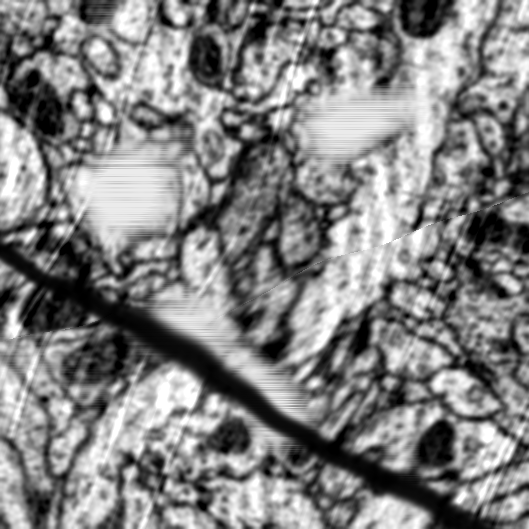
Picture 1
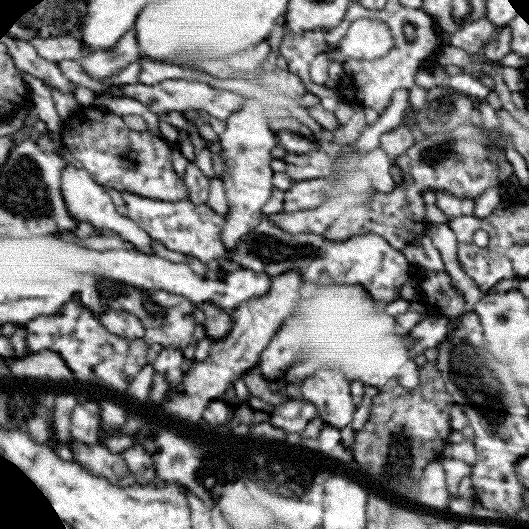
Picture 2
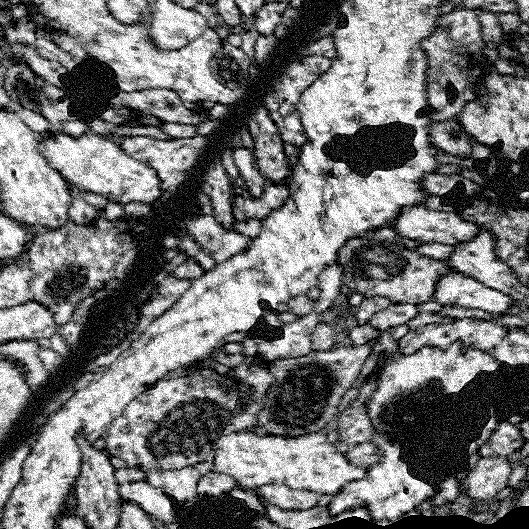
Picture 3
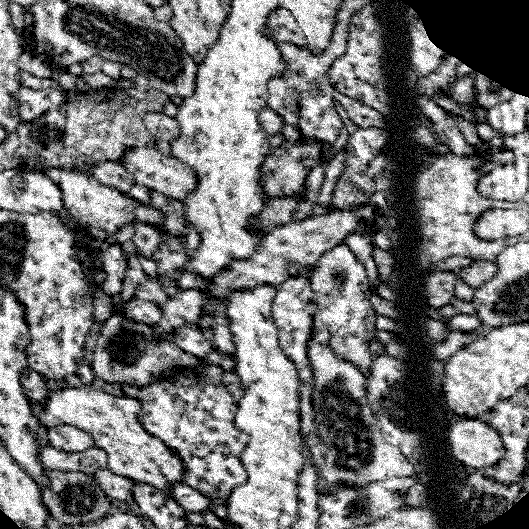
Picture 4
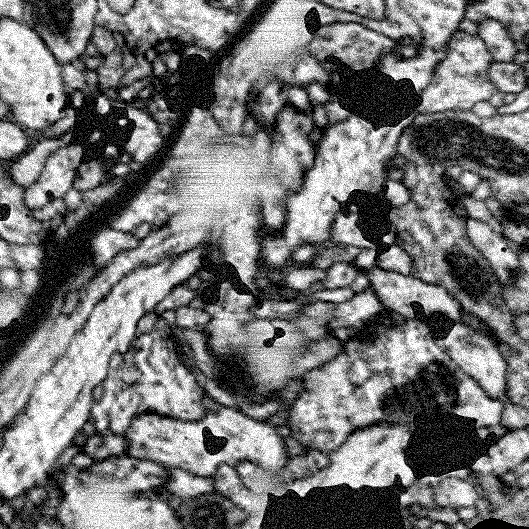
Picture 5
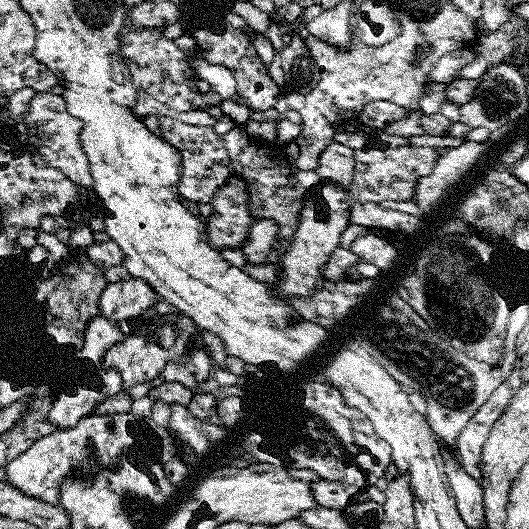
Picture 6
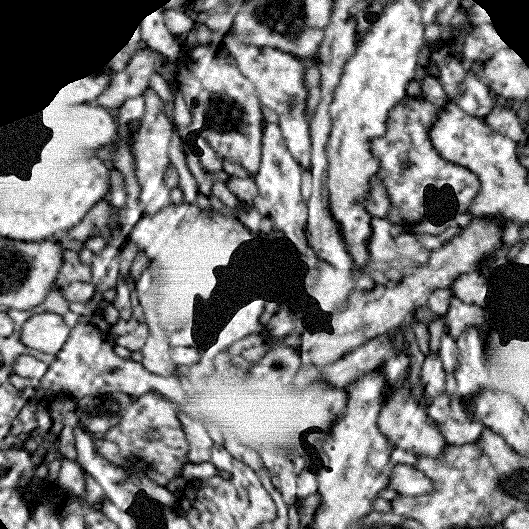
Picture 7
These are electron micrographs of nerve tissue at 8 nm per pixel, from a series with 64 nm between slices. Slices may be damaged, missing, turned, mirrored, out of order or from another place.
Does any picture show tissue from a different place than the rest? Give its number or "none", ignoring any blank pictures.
none

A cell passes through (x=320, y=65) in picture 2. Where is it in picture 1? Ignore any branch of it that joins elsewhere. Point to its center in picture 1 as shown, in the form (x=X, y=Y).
(x=81, y=105)

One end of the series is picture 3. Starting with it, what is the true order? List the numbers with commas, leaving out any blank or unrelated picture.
3, 6, 1, 4, 5, 7, 2

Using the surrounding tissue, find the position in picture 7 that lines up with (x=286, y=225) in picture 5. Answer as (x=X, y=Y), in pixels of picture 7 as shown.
(x=369, y=367)

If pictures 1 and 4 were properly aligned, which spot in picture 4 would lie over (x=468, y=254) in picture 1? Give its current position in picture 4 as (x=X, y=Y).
(x=148, y=85)

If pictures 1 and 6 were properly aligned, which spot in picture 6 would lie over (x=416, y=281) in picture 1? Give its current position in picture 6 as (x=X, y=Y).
(x=135, y=275)

